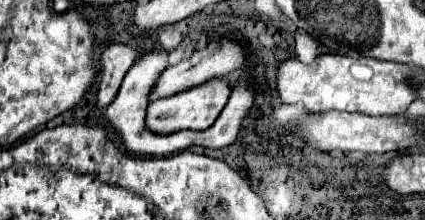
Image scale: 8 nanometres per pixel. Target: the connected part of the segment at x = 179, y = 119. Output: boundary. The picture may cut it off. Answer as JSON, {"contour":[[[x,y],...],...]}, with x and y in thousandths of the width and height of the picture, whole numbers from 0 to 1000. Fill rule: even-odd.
{"contour":[[[501,355],[492,373],[478,373],[478,391],[454,391],[449,409],[407,427],[398,445],[374,445],[346,491],[346,573],[369,609],[402,609],[416,591],[487,591],[515,536],[539,455],[539,427],[539,373],[525,355]]]}

